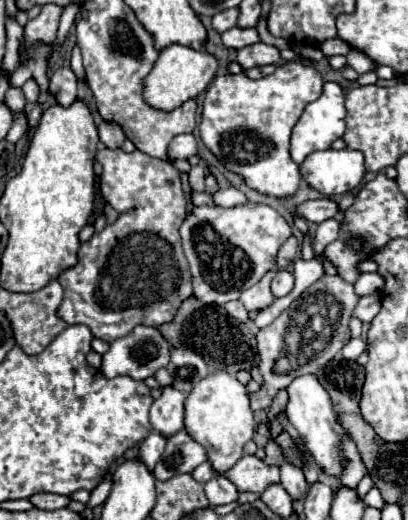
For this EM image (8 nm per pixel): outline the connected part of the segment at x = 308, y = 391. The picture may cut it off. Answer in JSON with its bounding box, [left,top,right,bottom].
[287,374,365,488]

